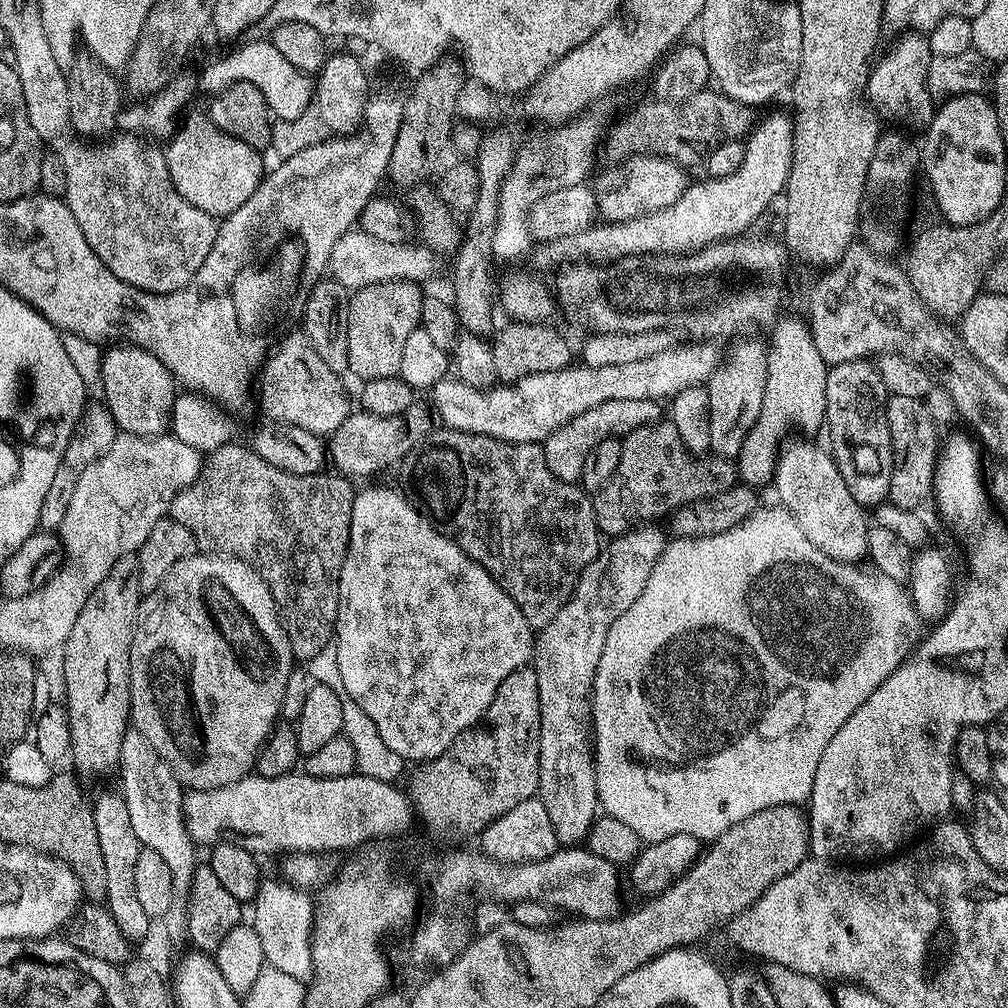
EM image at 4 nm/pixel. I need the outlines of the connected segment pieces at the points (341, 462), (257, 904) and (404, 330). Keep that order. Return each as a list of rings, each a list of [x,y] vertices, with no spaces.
[[[360,408],[351,411],[346,421],[338,426],[337,430],[329,435],[326,452],[330,464],[334,464],[333,468],[339,475],[357,478],[356,476],[368,476],[380,468],[392,464],[398,460],[403,461],[406,456],[406,448],[404,452],[404,438],[409,434],[410,428],[404,422],[403,417],[378,415]]]
[[[265,883],[260,891],[255,893],[250,923],[258,935],[265,963],[304,982],[312,975],[311,934],[314,904],[313,901],[300,897],[303,895],[292,889],[290,884],[279,883]]]
[[[408,279],[388,280],[359,289],[351,297],[348,305],[348,367],[361,376],[361,381],[384,379],[396,376],[402,362],[402,352],[406,350],[406,340],[415,328],[420,327],[420,311],[422,310],[421,285]]]

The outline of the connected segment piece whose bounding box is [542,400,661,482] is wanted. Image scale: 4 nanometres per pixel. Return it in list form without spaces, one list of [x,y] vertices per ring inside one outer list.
[[[607,400],[578,414],[570,423],[561,426],[554,435],[543,441],[544,457],[548,459],[550,470],[559,480],[579,481],[584,475],[588,455],[598,442],[605,440],[606,434],[627,434],[644,424],[659,421],[660,408],[661,405],[655,400]]]

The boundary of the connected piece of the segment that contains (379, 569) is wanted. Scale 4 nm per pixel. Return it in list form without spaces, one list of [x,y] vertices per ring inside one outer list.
[[[361,487],[357,491],[350,522],[348,553],[340,575],[340,611],[336,614],[334,629],[334,647],[338,654],[338,684],[341,684],[339,687],[352,696],[354,702],[362,706],[362,710],[366,710],[374,726],[378,726],[382,742],[386,742],[386,746],[390,746],[390,750],[394,750],[394,754],[401,756],[405,762],[436,760],[465,732],[475,729],[487,717],[488,707],[494,702],[494,696],[502,682],[506,682],[506,678],[510,678],[519,668],[525,667],[534,656],[534,629],[516,605],[516,601],[480,563],[470,559],[460,549],[459,543],[451,535],[441,531],[419,507],[417,508],[392,488]]]

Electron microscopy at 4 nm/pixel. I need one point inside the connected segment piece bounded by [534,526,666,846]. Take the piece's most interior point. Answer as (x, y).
(566, 670)

